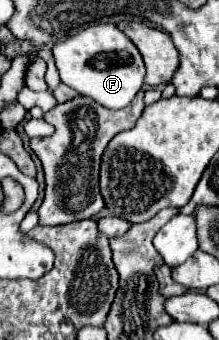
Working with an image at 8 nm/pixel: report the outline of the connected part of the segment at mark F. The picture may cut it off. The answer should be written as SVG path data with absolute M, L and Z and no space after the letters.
M94 23L85 26L67 40L53 46L55 64L61 82L77 90L81 96L89 96L105 108L125 108L133 96L141 90L145 78L143 58L133 42L113 23Z

